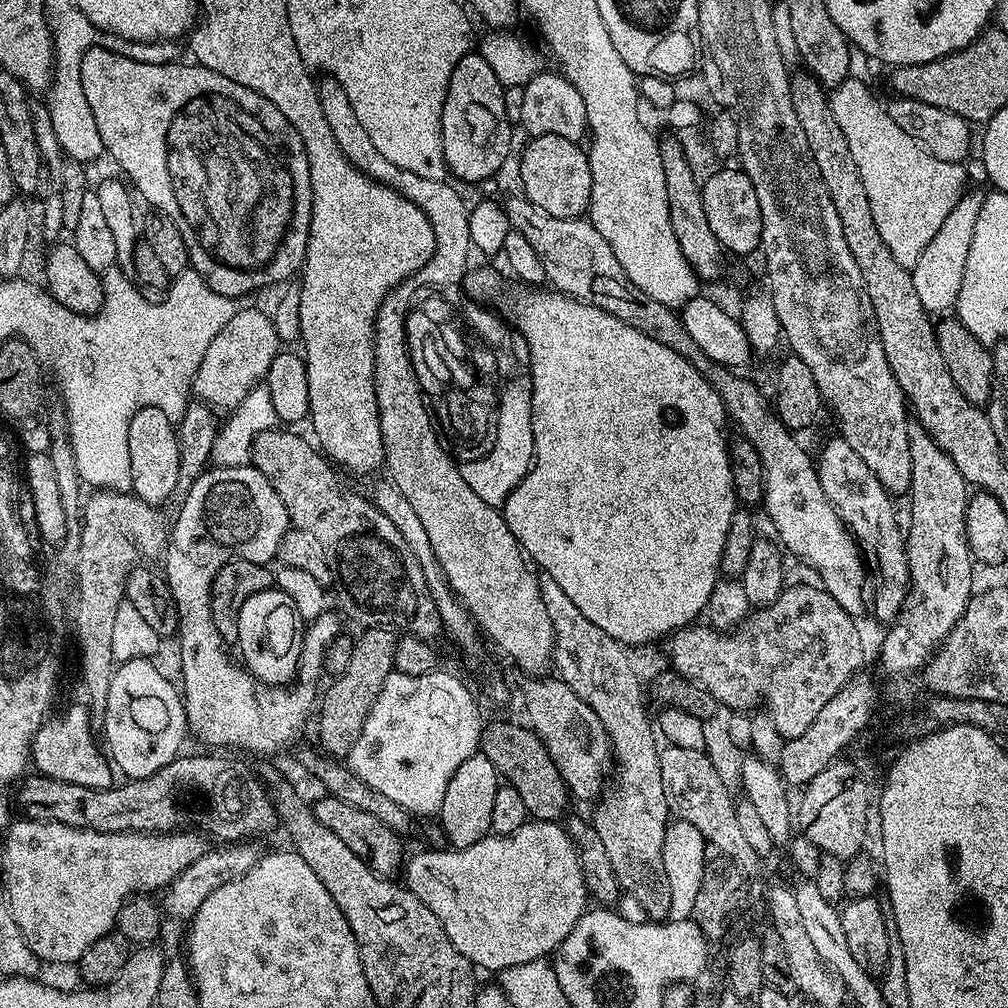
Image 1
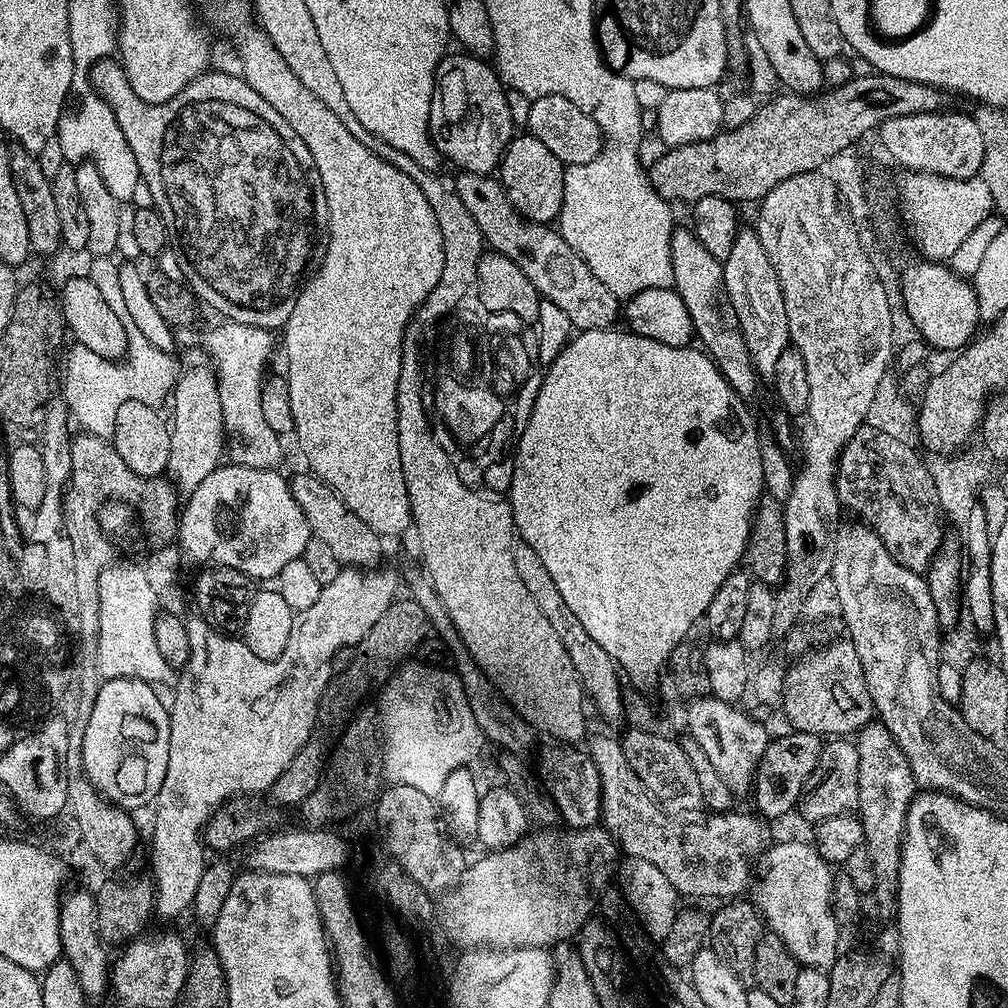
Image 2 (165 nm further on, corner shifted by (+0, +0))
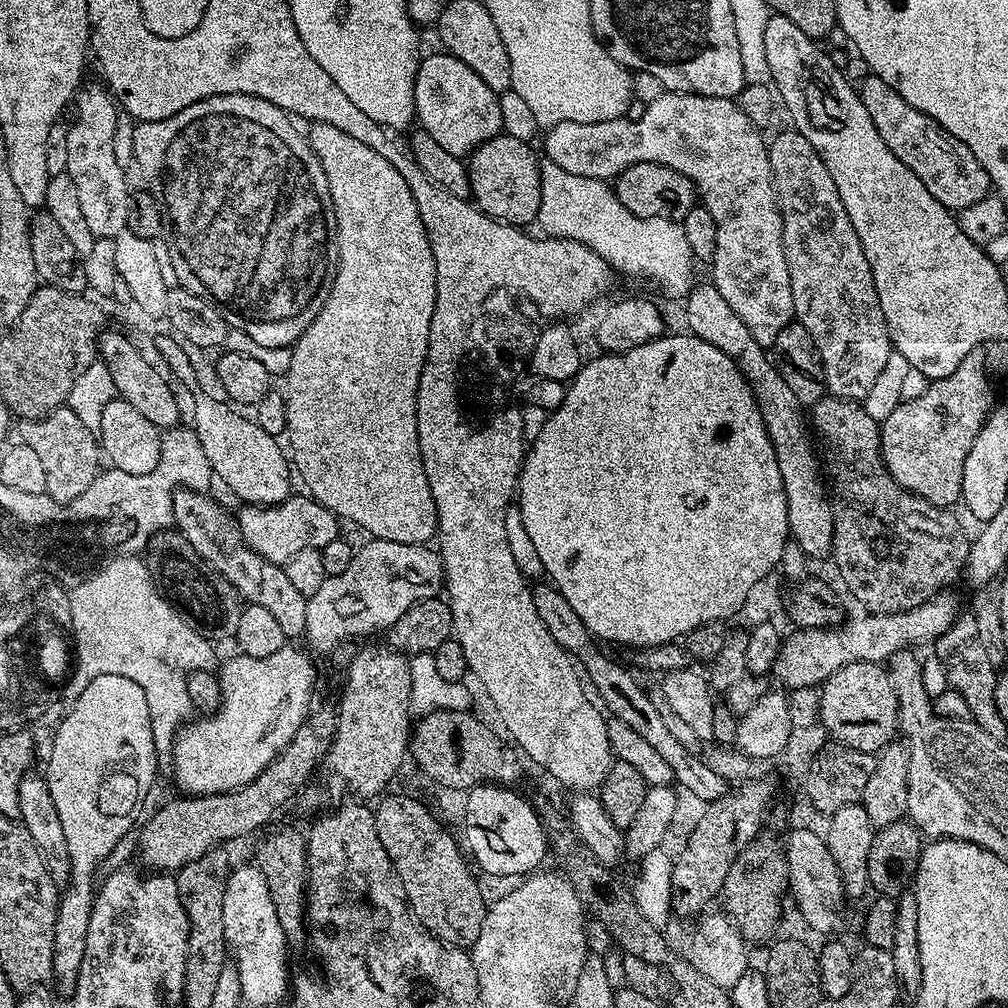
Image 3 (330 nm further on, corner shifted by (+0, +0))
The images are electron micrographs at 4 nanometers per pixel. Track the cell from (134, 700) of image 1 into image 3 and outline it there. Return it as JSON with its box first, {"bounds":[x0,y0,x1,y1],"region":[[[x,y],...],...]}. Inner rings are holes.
{"bounds":[46,674,158,998],"region":[[[98,674],[98,678],[94,678],[90,686],[86,686],[77,696],[80,697],[77,698],[72,713],[56,728],[52,753],[48,756],[48,772],[46,771],[50,798],[54,798],[62,831],[66,834],[66,850],[70,850],[70,878],[61,895],[58,918],[54,922],[52,967],[52,980],[60,987],[64,998],[71,997],[78,982],[78,970],[82,970],[82,954],[86,954],[86,930],[90,927],[92,903],[98,887],[96,871],[99,870],[100,863],[119,846],[120,839],[132,827],[137,827],[144,799],[156,780],[158,763],[154,734],[150,730],[150,710],[144,688],[138,686],[138,682],[122,678],[122,674]]]}

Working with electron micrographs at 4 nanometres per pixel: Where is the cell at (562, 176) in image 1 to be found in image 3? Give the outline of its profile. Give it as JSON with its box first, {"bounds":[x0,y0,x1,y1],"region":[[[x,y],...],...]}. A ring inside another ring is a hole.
{"bounds":[467,134,542,226],"region":[[[501,134],[490,138],[471,153],[467,161],[471,199],[480,211],[494,220],[517,226],[528,226],[536,220],[542,202],[541,161],[536,160],[532,147],[527,140]]]}

